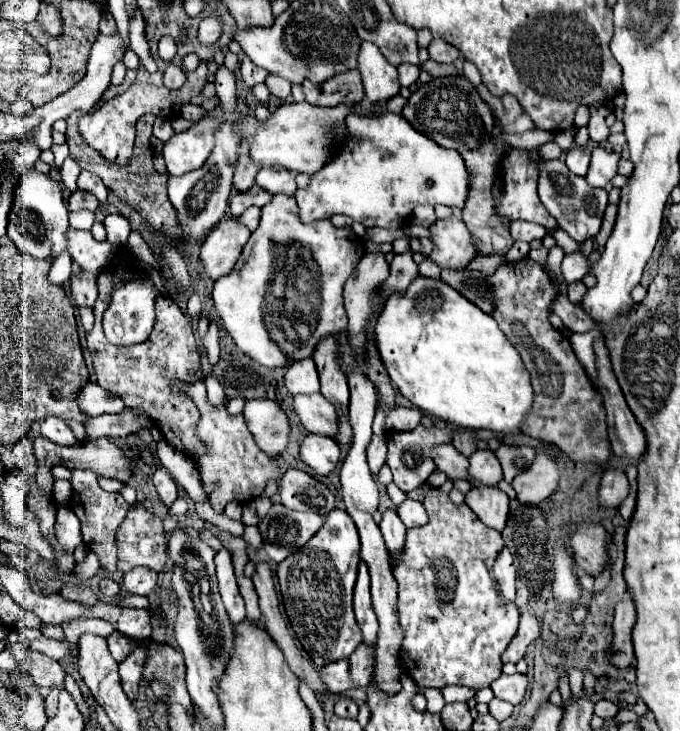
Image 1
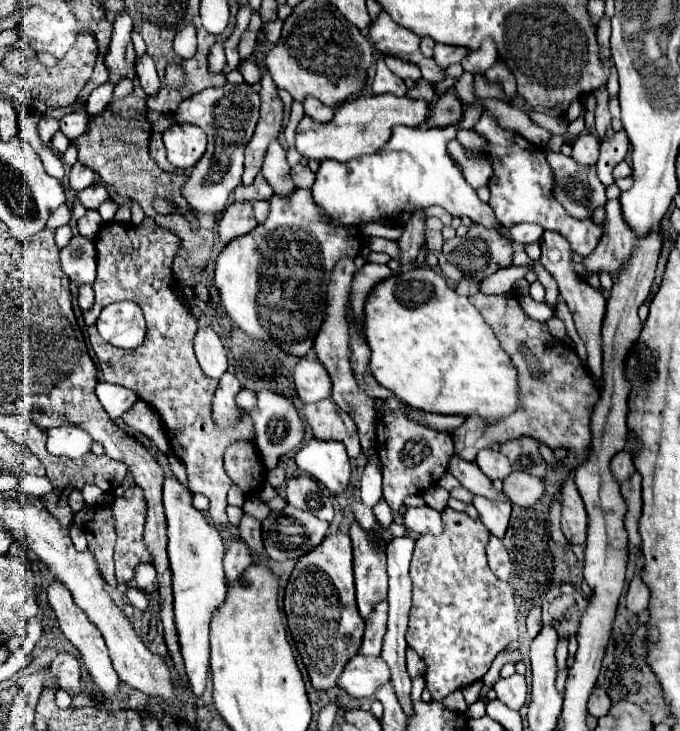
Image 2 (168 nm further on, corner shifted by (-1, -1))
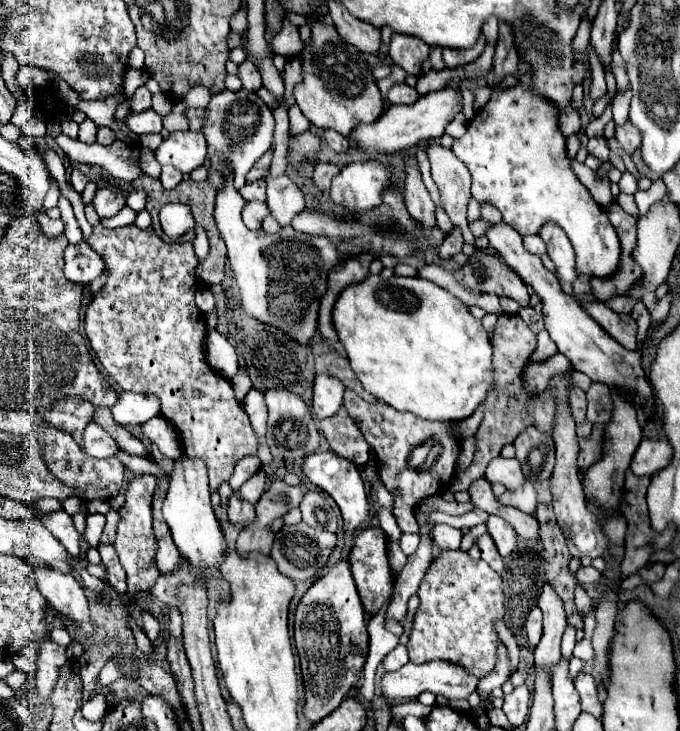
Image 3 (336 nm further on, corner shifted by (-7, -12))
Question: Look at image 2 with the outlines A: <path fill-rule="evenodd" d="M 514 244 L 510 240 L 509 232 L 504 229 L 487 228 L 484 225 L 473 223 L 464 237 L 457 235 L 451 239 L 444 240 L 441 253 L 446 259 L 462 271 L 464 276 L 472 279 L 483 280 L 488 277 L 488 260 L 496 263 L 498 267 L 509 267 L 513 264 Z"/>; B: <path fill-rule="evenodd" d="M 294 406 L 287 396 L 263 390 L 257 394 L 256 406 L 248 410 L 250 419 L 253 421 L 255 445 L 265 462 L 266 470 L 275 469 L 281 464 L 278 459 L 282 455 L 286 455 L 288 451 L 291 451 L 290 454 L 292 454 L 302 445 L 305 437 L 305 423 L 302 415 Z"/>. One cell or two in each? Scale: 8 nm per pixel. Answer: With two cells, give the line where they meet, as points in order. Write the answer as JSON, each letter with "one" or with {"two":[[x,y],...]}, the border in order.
{"A":"one","B":"one"}

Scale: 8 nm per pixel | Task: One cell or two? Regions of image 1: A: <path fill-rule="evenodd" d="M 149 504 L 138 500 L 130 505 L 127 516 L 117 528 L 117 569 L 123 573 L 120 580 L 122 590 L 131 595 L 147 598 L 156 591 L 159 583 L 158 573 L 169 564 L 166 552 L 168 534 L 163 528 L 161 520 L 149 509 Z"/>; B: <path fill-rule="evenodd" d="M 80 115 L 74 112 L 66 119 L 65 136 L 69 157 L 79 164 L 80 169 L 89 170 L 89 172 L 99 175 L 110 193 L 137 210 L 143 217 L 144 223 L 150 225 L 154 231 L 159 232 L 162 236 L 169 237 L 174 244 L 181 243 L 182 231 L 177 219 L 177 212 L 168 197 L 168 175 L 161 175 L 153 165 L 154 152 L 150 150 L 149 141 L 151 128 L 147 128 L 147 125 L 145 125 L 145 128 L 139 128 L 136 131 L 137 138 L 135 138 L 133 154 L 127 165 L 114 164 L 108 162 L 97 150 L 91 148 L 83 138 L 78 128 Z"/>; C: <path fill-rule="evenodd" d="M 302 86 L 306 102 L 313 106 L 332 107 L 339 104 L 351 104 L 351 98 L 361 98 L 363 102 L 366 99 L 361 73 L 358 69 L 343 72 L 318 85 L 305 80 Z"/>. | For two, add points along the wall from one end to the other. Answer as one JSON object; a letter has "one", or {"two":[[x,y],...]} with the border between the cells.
{"A":{"two":[[123,573],[136,565],[145,565],[157,573]]},"B":"one","C":"one"}

